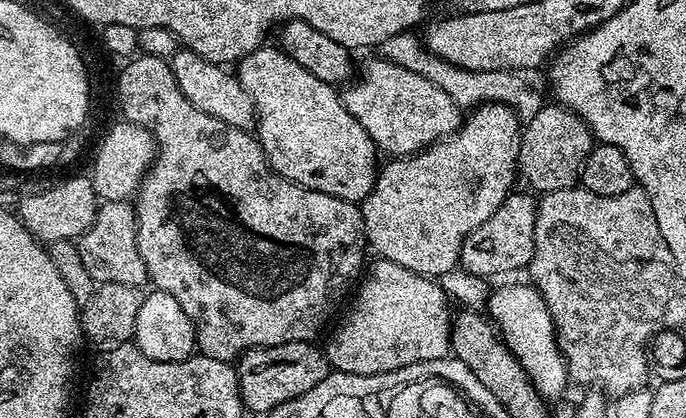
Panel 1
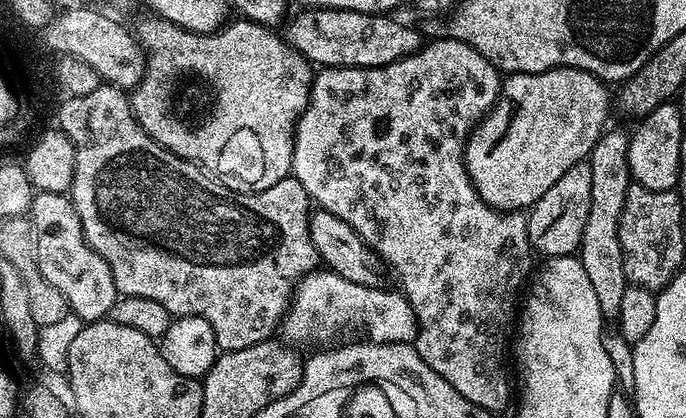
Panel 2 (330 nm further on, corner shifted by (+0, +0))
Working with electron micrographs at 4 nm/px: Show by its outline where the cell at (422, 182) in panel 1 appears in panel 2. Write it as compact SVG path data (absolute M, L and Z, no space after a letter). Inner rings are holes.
M551 68L545 72L513 72L503 77L496 105L472 130L464 146L464 165L476 193L491 208L518 212L532 205L576 164L587 161L592 147L606 131L608 92L605 81L577 68Z

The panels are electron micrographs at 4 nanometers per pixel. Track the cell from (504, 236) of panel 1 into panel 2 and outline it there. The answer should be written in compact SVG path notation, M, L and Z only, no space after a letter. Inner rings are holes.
M585 162L576 164L527 213L528 237L533 253L553 256L571 256L579 249L582 230L586 230L586 218L590 214L590 166Z

